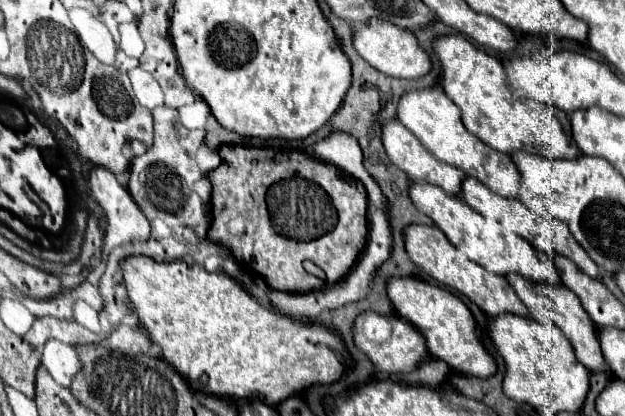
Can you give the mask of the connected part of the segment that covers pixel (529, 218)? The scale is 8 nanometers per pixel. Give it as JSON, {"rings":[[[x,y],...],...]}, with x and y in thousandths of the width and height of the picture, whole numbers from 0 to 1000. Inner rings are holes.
{"rings":[[[746,425],[742,440],[739,440],[739,478],[765,512],[778,517],[778,522],[787,522],[794,531],[800,531],[813,555],[838,570],[842,579],[848,579],[851,594],[864,594],[867,603],[874,608],[893,608],[893,613],[902,613],[909,623],[915,623],[938,661],[944,666],[954,666],[957,671],[957,637],[938,613],[938,603],[922,584],[922,575],[912,565],[906,536],[893,531],[893,526],[867,526],[864,517],[845,507],[829,478],[810,478],[810,474],[800,474],[794,469],[790,459],[784,459],[781,450],[774,450],[771,440],[765,440],[765,430],[755,430],[755,425]]]}

